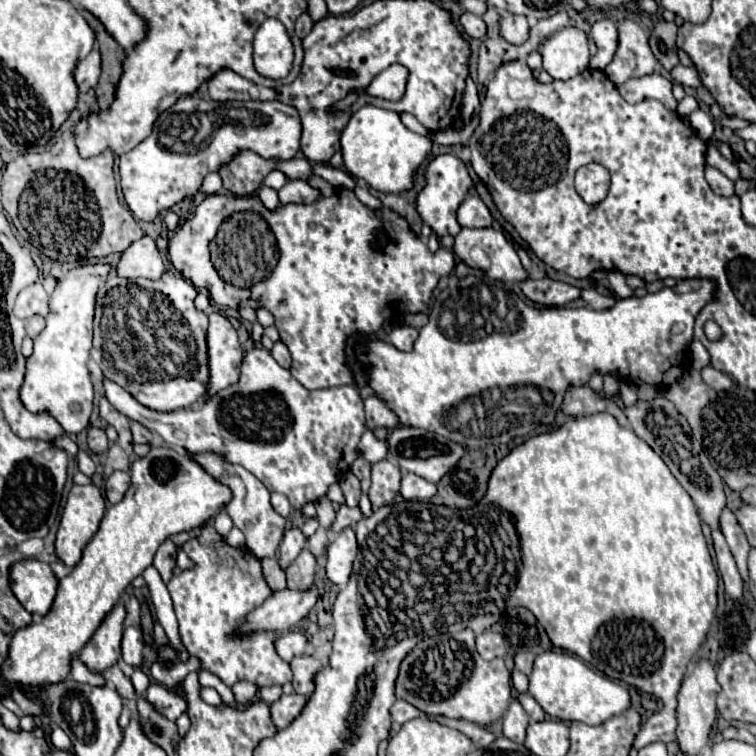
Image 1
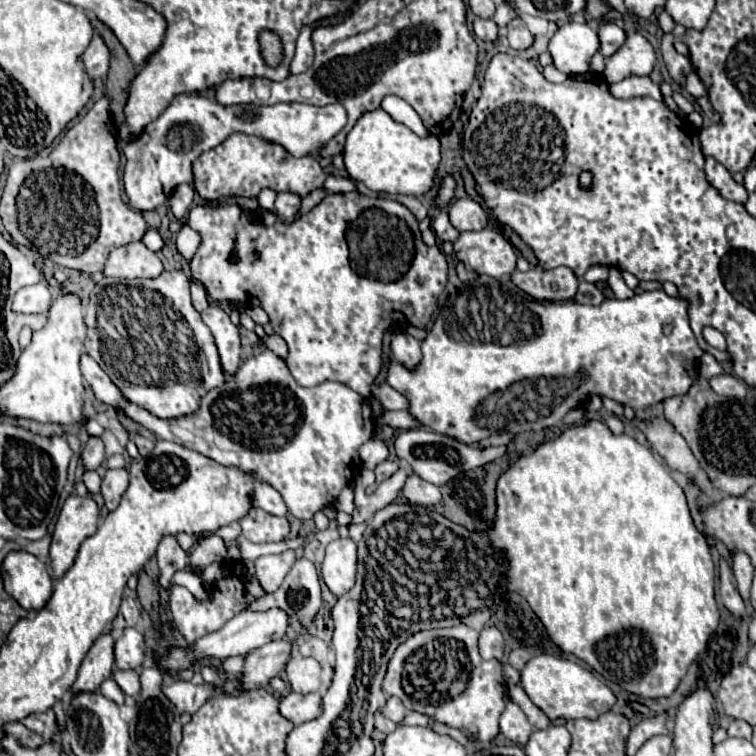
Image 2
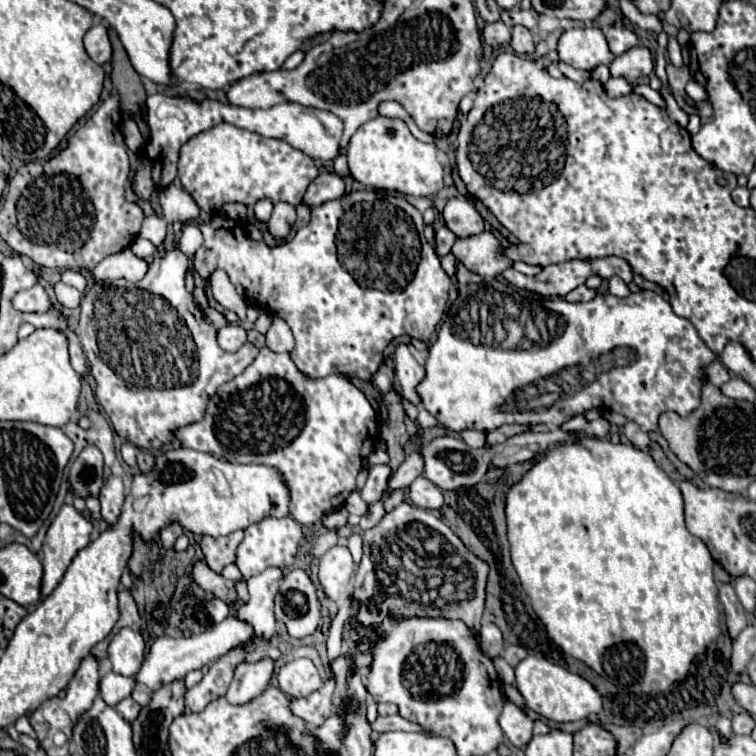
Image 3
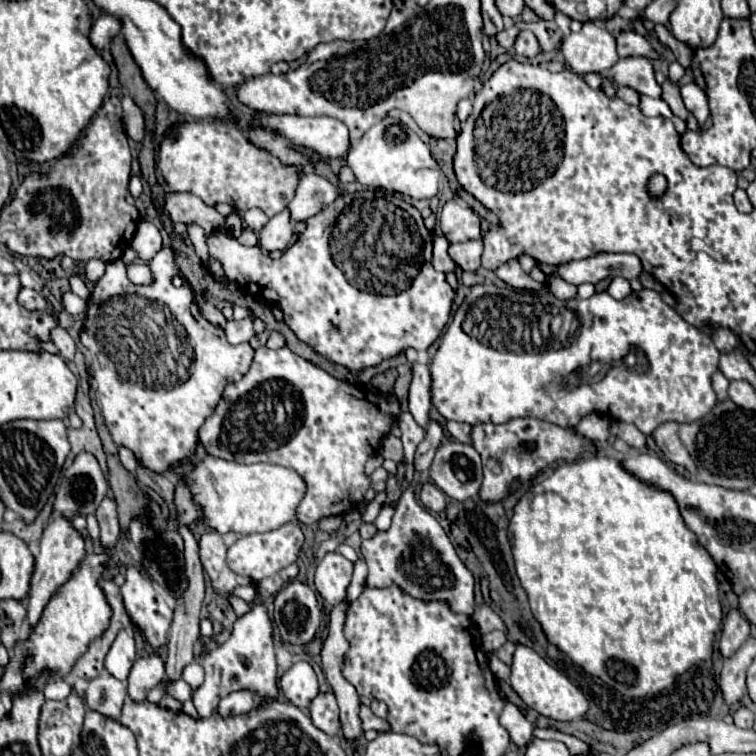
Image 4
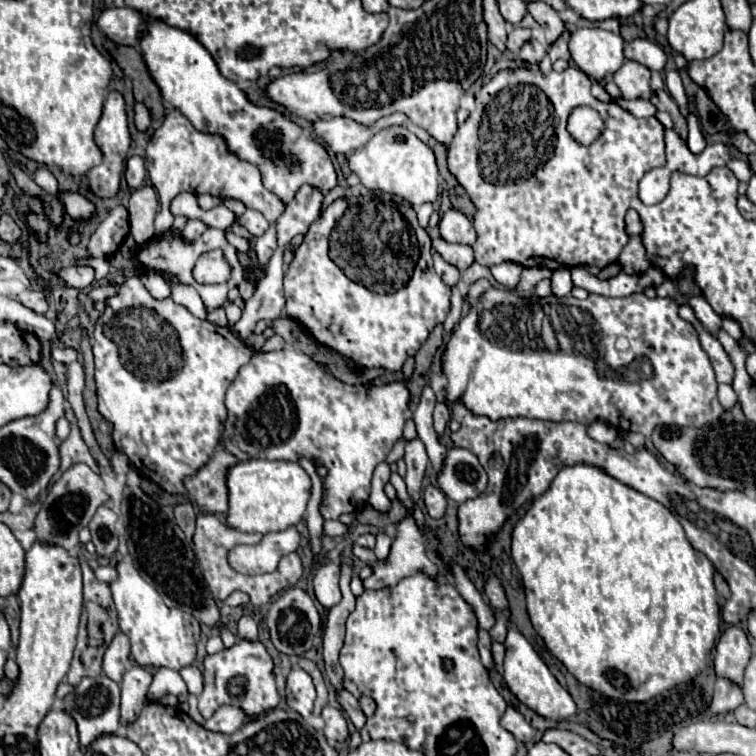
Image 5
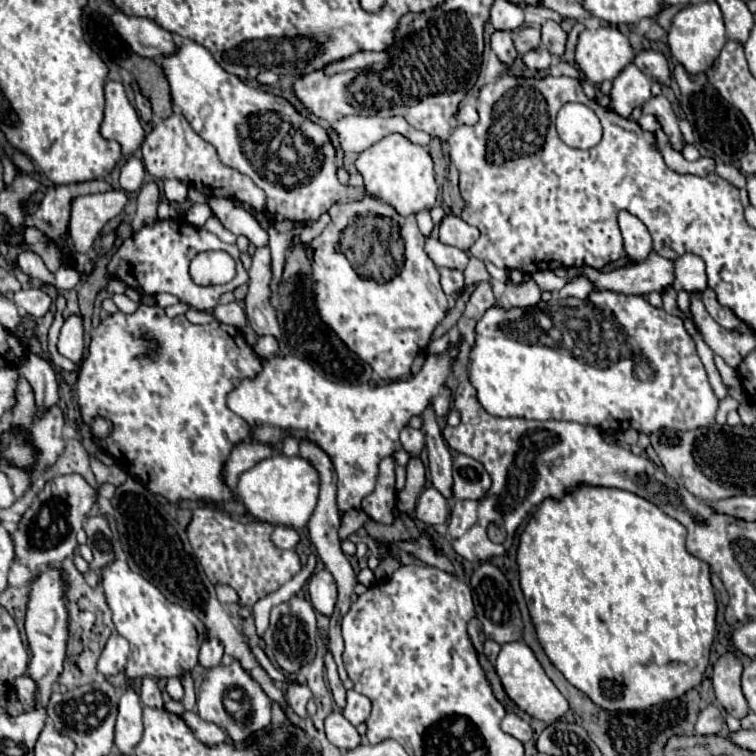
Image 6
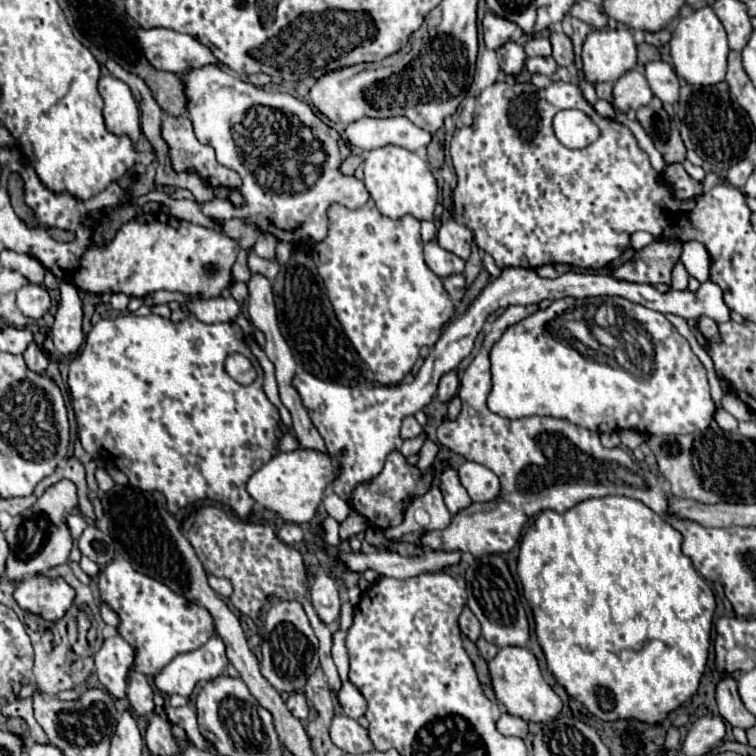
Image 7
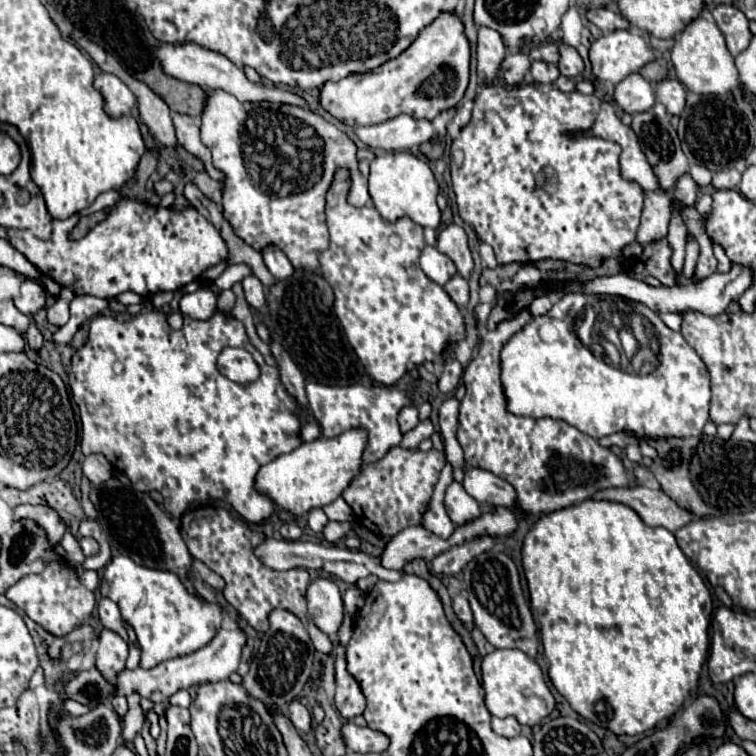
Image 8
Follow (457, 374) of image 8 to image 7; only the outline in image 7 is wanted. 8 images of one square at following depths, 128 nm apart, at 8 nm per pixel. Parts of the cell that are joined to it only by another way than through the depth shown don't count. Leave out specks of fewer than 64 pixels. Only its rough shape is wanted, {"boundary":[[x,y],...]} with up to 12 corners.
{"boundary":[[448,372],[438,386],[438,402],[450,402],[458,392],[456,372]]}

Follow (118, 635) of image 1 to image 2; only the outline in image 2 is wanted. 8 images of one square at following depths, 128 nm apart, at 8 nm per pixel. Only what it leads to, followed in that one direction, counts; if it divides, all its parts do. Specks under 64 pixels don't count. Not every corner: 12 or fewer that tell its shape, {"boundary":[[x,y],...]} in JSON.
{"boundary":[[106,632],[82,660],[76,690],[98,690],[112,676],[114,638]]}

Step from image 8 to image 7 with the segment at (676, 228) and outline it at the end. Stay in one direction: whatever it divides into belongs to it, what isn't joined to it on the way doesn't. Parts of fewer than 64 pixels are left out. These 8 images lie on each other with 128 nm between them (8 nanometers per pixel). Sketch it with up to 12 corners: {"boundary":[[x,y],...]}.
{"boundary":[[678,262],[672,270],[674,290],[688,288],[688,272]]}

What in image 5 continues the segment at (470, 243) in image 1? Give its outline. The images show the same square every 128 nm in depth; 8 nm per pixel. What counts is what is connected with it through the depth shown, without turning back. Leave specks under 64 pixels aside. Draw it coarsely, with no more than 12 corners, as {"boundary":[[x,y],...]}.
{"boundary":[[442,238],[432,246],[460,272],[474,264],[474,250]]}

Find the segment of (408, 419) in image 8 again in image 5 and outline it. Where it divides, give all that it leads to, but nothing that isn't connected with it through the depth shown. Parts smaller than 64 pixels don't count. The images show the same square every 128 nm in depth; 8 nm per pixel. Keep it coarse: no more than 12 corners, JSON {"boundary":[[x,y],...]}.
{"boundary":[[418,438],[406,442],[404,478],[412,502],[418,502],[428,454]]}

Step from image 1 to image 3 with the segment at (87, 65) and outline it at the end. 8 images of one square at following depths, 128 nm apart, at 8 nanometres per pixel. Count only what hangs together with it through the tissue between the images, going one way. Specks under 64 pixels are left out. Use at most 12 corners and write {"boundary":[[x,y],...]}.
{"boundary":[[96,22],[84,36],[88,56],[96,64],[112,58],[106,26]]}

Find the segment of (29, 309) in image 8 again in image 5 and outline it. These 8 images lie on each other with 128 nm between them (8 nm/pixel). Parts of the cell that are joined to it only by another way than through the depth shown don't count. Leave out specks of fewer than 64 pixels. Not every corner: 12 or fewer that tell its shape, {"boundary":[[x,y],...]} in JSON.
{"boundary":[[26,290],[18,300],[38,314],[48,310],[44,292]]}

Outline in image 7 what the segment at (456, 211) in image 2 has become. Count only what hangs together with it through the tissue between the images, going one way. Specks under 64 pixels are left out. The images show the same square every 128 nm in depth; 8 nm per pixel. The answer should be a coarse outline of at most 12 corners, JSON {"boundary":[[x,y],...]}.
{"boundary":[[446,220],[438,230],[438,244],[468,260],[472,230]]}

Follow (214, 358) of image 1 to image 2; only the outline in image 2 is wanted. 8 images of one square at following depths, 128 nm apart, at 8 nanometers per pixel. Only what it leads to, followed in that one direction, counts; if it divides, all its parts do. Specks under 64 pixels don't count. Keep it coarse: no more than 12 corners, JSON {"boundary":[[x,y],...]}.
{"boundary":[[208,306],[202,320],[212,330],[222,372],[234,376],[240,336],[228,314]]}

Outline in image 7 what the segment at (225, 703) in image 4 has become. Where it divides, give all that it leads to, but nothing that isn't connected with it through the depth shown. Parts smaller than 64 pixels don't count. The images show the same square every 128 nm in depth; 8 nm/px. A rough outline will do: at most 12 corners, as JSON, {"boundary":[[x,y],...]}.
{"boundary":[[192,706],[166,708],[170,722],[182,726],[188,738],[208,750],[212,744],[200,734]]}

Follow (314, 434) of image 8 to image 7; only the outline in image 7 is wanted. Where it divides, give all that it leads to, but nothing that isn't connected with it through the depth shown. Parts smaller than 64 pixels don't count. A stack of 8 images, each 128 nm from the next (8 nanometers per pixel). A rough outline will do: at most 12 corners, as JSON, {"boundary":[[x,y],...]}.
{"boundary":[[286,432],[278,438],[278,452],[292,452],[298,448],[296,436]]}

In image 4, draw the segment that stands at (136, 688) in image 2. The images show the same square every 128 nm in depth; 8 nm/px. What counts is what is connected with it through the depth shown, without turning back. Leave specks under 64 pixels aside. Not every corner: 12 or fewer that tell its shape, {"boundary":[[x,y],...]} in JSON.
{"boundary":[[108,672],[90,680],[86,706],[118,718],[126,684]]}

